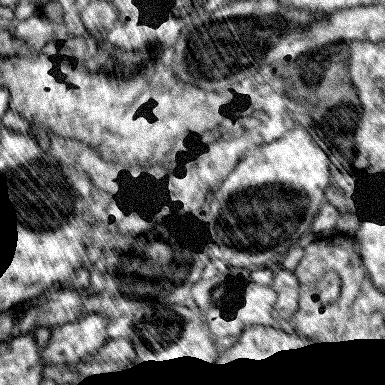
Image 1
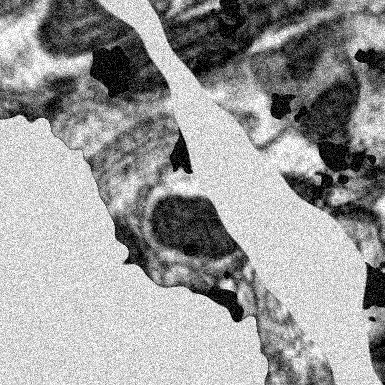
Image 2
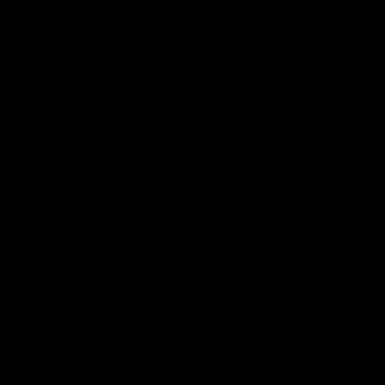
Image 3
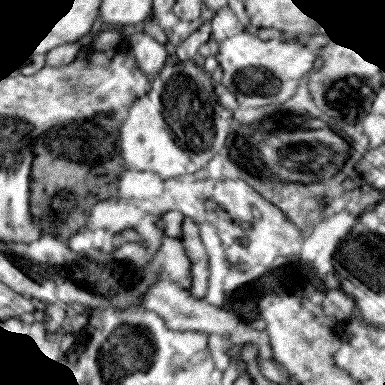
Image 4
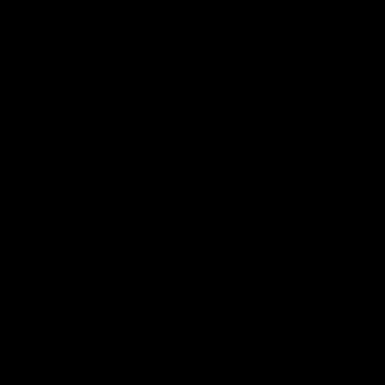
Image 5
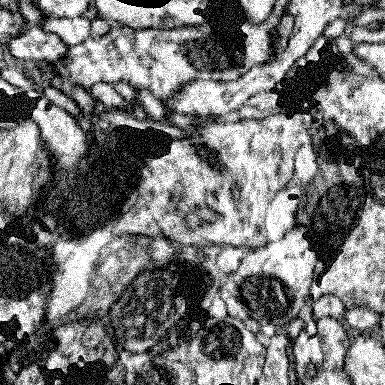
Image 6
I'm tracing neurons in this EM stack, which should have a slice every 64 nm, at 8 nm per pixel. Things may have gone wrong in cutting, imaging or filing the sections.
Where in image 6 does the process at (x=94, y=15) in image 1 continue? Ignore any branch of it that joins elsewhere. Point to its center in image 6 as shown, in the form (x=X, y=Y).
(x=34, y=46)

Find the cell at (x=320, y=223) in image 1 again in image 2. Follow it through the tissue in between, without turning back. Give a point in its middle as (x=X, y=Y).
(x=340, y=197)

